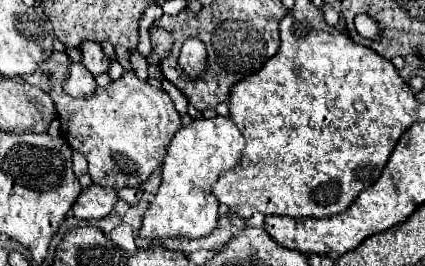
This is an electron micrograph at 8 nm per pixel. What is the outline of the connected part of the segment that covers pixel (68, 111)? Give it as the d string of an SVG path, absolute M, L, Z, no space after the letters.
M126 70L122 78L112 80L108 88L96 88L96 92L88 98L70 98L62 90L62 86L54 88L50 96L56 104L58 120L62 124L62 136L72 150L78 150L86 156L92 182L110 186L114 190L126 186L140 186L144 180L148 180L148 176L162 166L162 160L166 156L166 146L182 126L180 114L176 112L170 96L162 88L154 88L148 82L136 78L134 70Z

